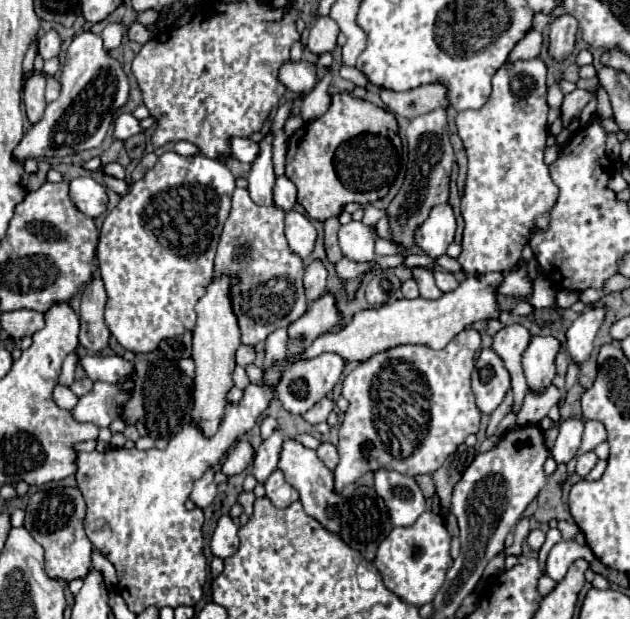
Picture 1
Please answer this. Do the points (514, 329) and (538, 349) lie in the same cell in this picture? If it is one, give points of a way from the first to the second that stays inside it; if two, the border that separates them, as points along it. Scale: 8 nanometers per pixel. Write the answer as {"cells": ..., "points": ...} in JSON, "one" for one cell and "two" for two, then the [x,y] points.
{"cells":"two","points":[[528,391],[527,381],[524,377],[524,372],[520,363],[521,356],[523,355],[523,352],[527,349],[527,346],[529,346],[532,337]]}

